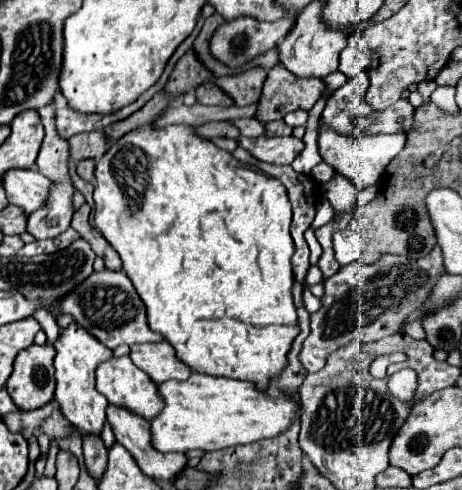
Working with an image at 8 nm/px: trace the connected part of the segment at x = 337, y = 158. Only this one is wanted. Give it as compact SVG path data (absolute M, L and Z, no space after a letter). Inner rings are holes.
M319 122L319 152L327 164L337 168L341 174L345 174L357 188L365 186L377 186L381 182L381 176L387 168L387 164L403 150L407 140L405 132L397 134L361 134L361 136L345 136L337 134L327 124ZM375 180L375 182L373 182Z

